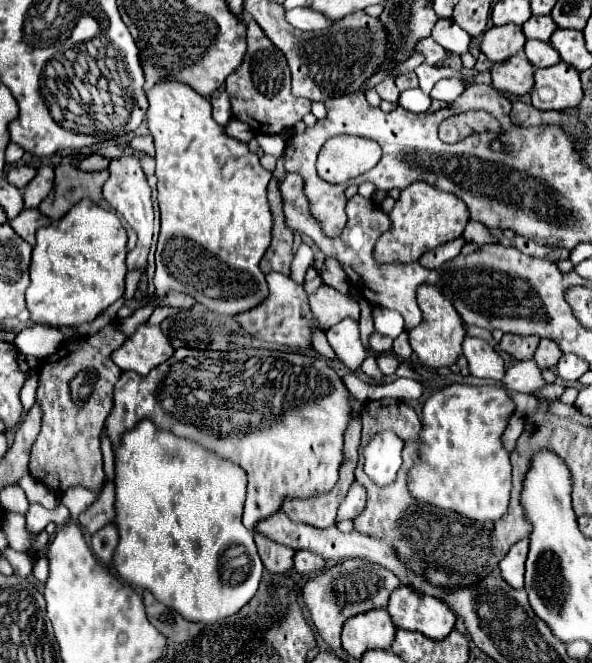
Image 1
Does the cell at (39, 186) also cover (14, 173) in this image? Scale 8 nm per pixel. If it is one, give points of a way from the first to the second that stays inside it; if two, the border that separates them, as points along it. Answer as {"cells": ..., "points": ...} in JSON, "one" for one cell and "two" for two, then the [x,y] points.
{"cells":"two","points":[[21,190],[24,189],[26,185],[29,185],[30,181],[34,179],[37,173],[37,167]]}

